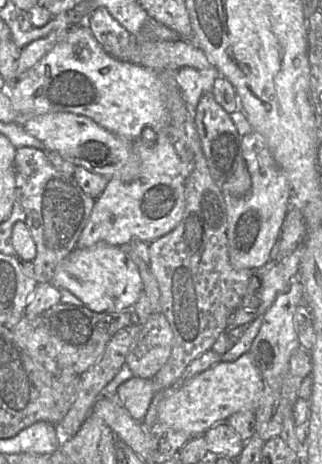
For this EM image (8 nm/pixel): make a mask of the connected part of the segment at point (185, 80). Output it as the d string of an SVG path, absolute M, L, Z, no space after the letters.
M213 66L204 70L183 67L176 72L176 80L193 118L201 96L212 92L214 82L219 76L219 71Z

